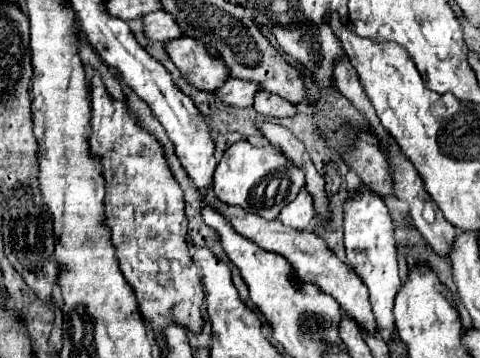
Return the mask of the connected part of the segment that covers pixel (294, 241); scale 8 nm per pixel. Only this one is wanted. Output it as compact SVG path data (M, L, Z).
M208 192L204 200L208 204L212 204L216 210L220 210L232 222L232 226L236 226L234 230L238 234L246 236L248 240L256 242L260 248L264 248L268 252L276 252L276 254L284 256L292 264L292 268L298 272L298 278L302 278L302 282L314 282L322 292L336 298L336 302L342 306L342 310L346 310L352 318L356 318L366 334L370 334L370 336L378 334L378 324L376 324L376 318L372 314L366 284L360 280L360 276L352 268L348 268L334 254L334 250L326 244L324 238L320 238L316 232L310 232L310 230L296 230L296 228L284 226L280 220L266 220L258 214L244 212L238 206L226 206L214 196L214 192Z

